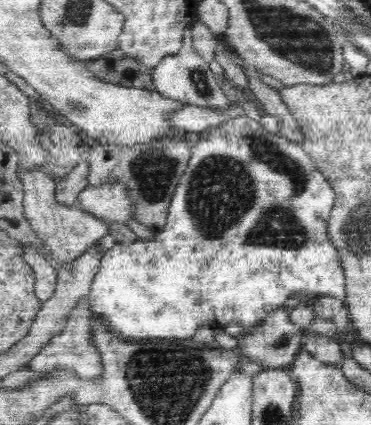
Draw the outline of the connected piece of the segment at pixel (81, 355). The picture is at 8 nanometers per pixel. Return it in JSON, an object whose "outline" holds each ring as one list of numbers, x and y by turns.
{"outline":[[80,300,76,308,73,308,72,313,68,315,66,327,62,332,54,336,44,346,44,349,40,350,22,369,42,372,56,370,56,367,59,367,60,370,73,370,80,378,89,380,90,382,94,382,96,378,100,378,104,367,102,367,100,351,93,344,92,318,95,318,95,314,92,313,89,305,86,304,86,300]]}

